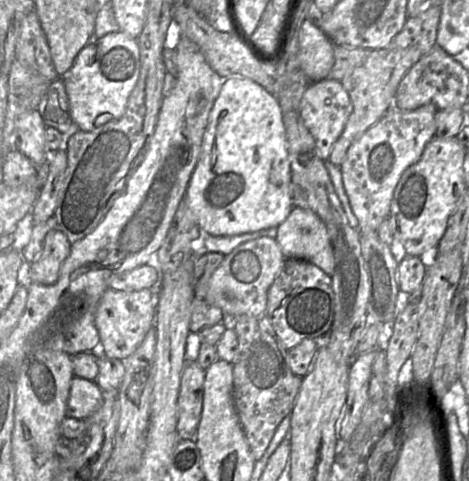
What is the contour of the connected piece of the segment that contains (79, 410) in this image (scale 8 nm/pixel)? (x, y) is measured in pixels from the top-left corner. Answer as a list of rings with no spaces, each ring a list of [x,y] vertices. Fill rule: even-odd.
[[[75,377],[71,381],[66,415],[85,419],[94,414],[103,404],[104,393],[95,381]]]

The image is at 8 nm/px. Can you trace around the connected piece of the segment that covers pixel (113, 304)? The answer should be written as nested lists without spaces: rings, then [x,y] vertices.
[[[108,288],[99,301],[94,317],[100,337],[100,353],[107,358],[119,360],[134,353],[147,332],[154,326],[156,307],[156,288],[137,291],[118,291]]]

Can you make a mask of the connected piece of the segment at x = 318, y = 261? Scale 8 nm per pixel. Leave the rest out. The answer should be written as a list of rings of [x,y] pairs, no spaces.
[[[294,206],[289,216],[277,227],[276,241],[286,258],[305,259],[331,276],[335,261],[327,228],[312,210]]]

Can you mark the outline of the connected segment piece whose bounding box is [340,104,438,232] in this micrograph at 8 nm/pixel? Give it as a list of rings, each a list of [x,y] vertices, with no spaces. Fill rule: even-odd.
[[[433,104],[412,111],[393,106],[348,149],[340,170],[360,232],[376,232],[389,217],[394,190],[401,175],[421,158],[425,147],[435,136],[437,112]]]

